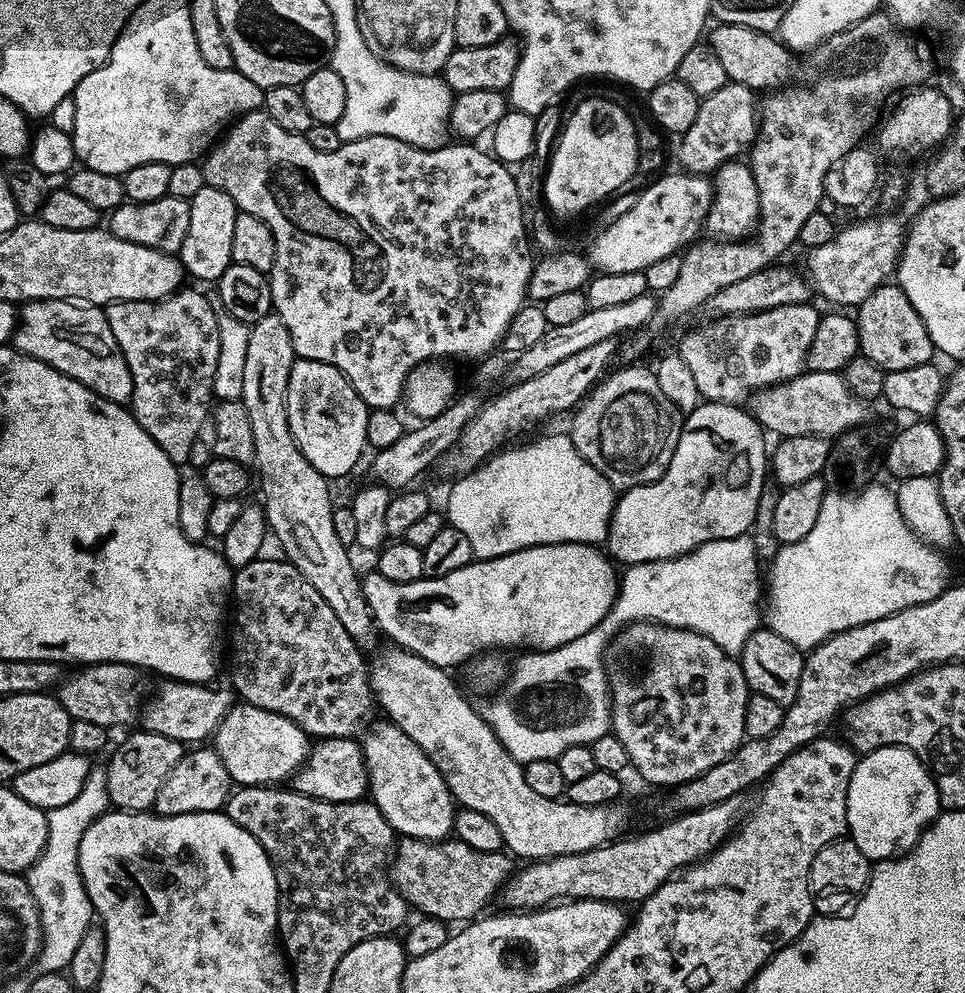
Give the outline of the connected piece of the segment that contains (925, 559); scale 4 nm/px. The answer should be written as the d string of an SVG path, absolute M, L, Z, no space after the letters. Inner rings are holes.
M873 482L866 488L861 488L859 492L853 494L850 492L838 492L835 490L825 491L822 498L822 510L818 510L818 519L814 521L814 527L811 528L810 534L802 538L802 542L785 544L777 550L777 556L770 563L772 573L767 573L766 588L772 591L772 609L767 609L766 620L772 631L782 634L786 642L790 642L795 648L801 650L811 650L816 648L825 640L830 638L835 632L841 632L843 628L853 628L866 622L874 622L878 618L886 618L895 612L906 610L915 604L930 602L938 594L942 594L944 589L949 587L948 580L948 560L944 557L945 553L941 549L933 548L931 544L924 543L917 536L912 527L902 518L902 510L896 501L896 493L890 487L883 488L880 482Z

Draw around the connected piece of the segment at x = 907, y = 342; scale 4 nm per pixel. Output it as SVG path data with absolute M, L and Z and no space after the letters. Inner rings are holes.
M885 282L870 294L858 306L854 319L858 330L860 343L859 355L865 356L885 372L894 370L910 370L910 366L922 366L933 359L934 349L932 339L914 306L910 306L910 298L900 285L895 282Z

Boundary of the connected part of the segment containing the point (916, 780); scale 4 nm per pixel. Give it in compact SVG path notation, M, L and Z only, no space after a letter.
M878 747L857 761L847 787L848 834L871 862L911 851L941 810L931 772L910 749Z

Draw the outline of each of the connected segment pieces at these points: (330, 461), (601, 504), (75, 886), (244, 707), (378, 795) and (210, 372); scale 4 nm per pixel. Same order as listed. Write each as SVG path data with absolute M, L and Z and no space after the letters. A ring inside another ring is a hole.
M297 359L288 383L288 421L298 450L326 478L344 476L366 452L366 418L370 409L334 366L317 360Z
M571 435L564 436L544 436L541 440L532 440L525 448L512 448L500 450L491 458L484 461L475 472L469 472L468 475L459 477L455 481L456 484L448 492L448 512L446 511L446 520L451 527L462 530L462 534L466 534L466 538L470 541L470 550L473 557L478 560L489 560L490 558L498 558L510 554L514 550L522 550L530 546L538 546L539 544L594 544L599 545L608 539L608 527L610 526L610 518L612 517L612 507L616 504L617 493L614 491L612 484L602 473L594 466L590 466L590 462L586 462L586 458L582 458L582 454L578 454L578 450L572 445Z
M94 766L86 782L82 782L82 790L78 790L73 800L66 802L66 806L47 809L46 846L26 873L28 885L34 894L34 902L40 911L40 925L44 935L44 942L34 965L37 973L63 973L70 958L74 958L74 950L77 949L82 934L86 934L86 930L93 927L94 909L82 882L78 866L78 846L82 842L82 834L86 834L86 830L90 830L96 819L103 812L109 811L109 808L104 768Z
M233 703L214 737L214 749L236 786L276 786L296 775L310 751L310 737L290 718L253 704Z
M391 722L376 724L367 729L368 737L362 740L364 761L368 771L368 790L372 803L382 810L393 832L410 840L446 840L453 835L458 805L452 799L452 791L446 786L442 774L426 758L426 754L403 730Z
M181 287L179 292L173 292L172 295L161 300L119 300L107 305L103 309L110 330L114 330L114 338L118 342L118 346L126 358L126 366L130 370L130 378L132 379L130 411L132 417L140 423L142 430L146 430L146 434L150 434L150 438L154 438L154 442L158 442L158 446L162 446L162 450L166 450L166 458L173 460L177 466L184 466L184 464L187 465L189 463L190 449L194 447L194 442L198 438L202 426L209 419L210 409L214 404L212 387L214 386L214 374L218 365L219 350L218 318L215 311L210 308L210 304L204 297L203 291L197 290L195 292L194 289L188 287Z

